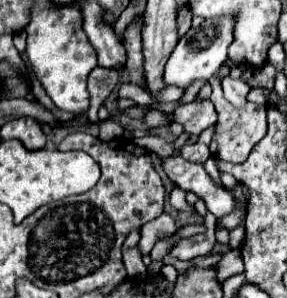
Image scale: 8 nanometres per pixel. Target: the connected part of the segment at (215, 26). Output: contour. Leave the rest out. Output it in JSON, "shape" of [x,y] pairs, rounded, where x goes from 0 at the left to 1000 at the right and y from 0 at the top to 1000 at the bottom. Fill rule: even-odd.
{"shape":[[[753,57],[718,64],[697,91],[669,91],[641,124],[627,124],[620,151],[606,158],[592,198],[571,218],[571,285],[606,285],[627,299],[662,292],[683,265],[732,265],[760,225],[794,198],[787,164],[808,144],[808,91],[815,57]]]}

